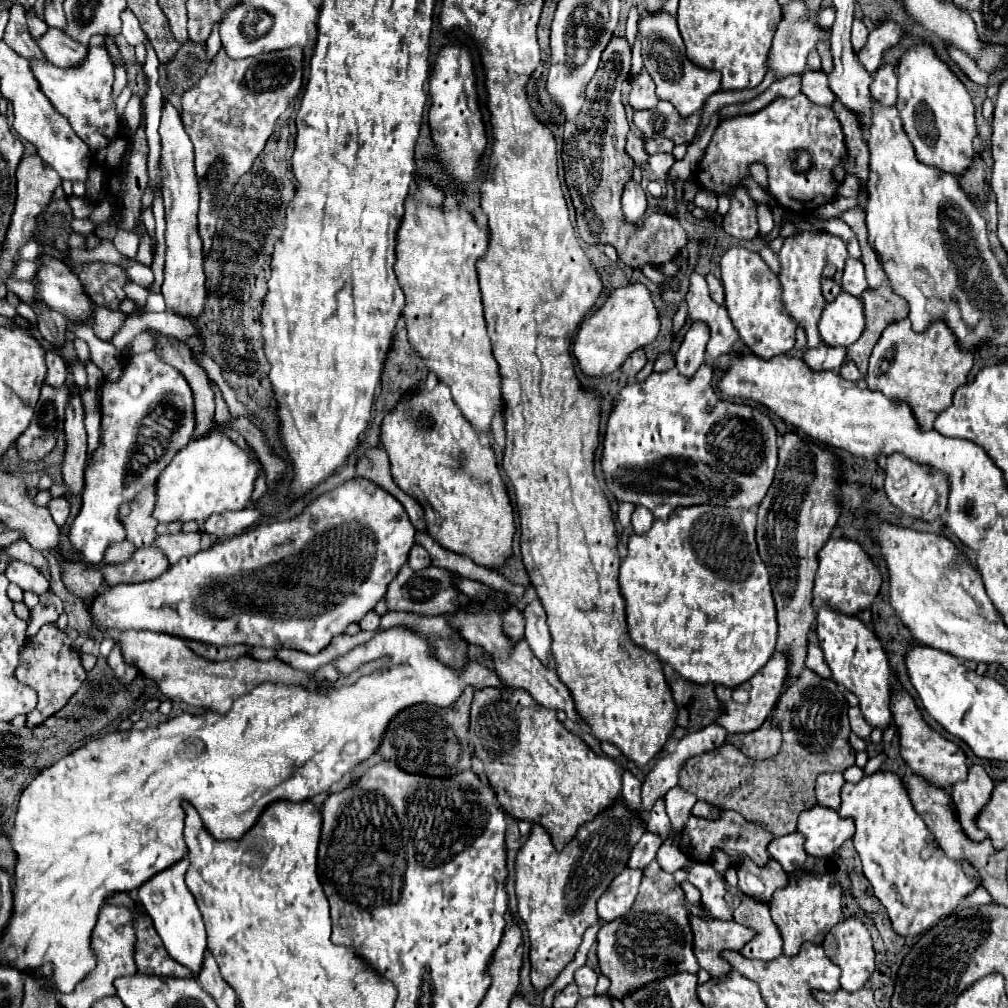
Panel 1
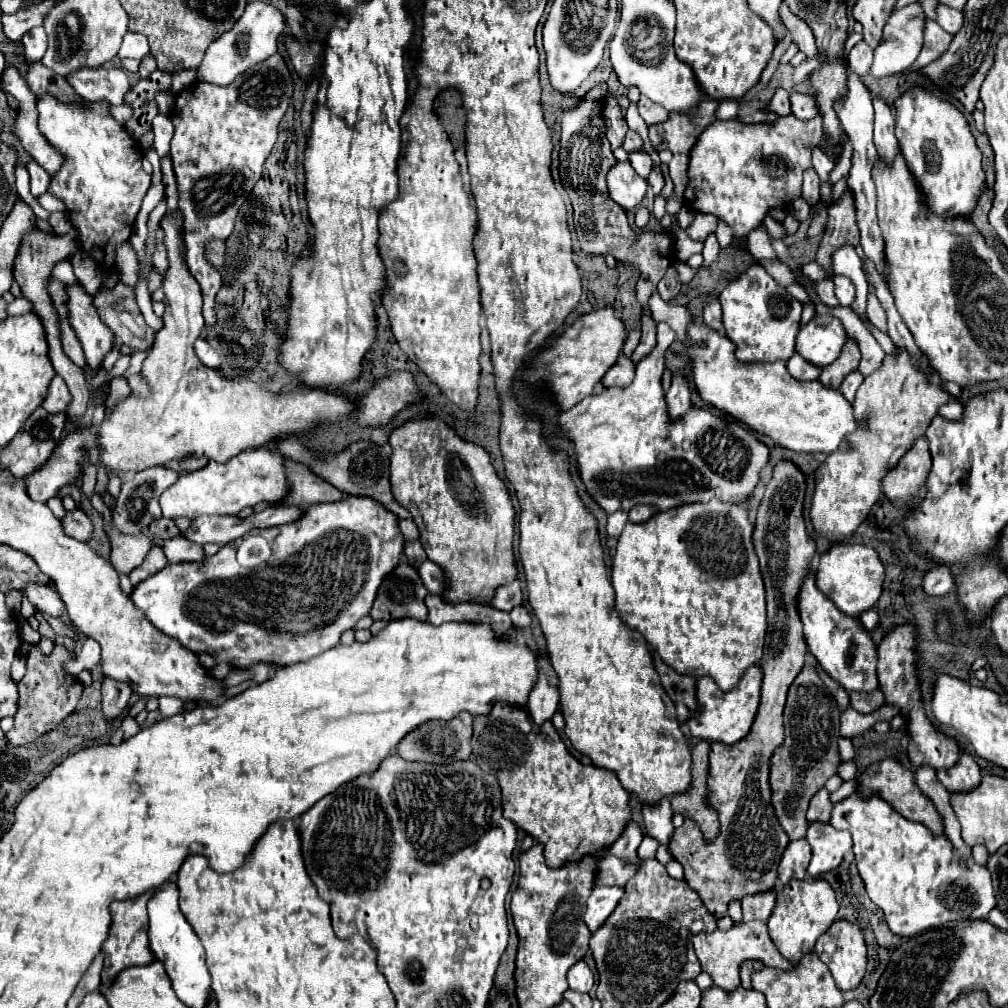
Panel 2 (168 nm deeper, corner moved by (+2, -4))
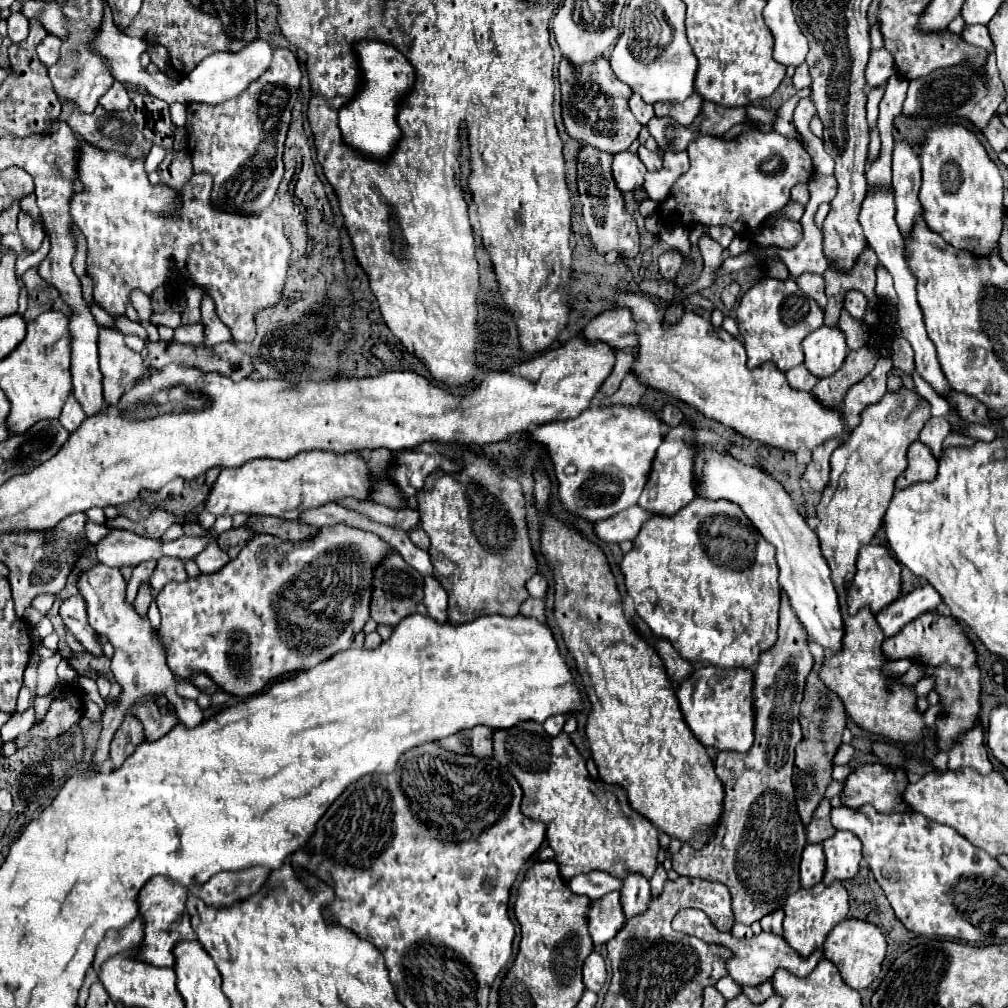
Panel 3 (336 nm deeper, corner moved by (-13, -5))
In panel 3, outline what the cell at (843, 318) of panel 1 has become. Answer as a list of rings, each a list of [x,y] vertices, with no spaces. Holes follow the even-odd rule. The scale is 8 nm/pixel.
[[[822,325],[816,329],[816,333],[810,333],[804,341],[804,365],[816,373],[816,377],[828,377],[834,375],[842,363],[848,357],[848,345],[846,345],[846,335],[840,327],[828,327]]]

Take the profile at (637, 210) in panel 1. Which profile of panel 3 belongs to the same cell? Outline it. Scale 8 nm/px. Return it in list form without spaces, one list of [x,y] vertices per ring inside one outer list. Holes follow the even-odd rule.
[[[630,151],[616,153],[612,171],[616,177],[616,185],[622,193],[634,193],[638,187],[644,185],[646,167],[636,153],[630,153]]]

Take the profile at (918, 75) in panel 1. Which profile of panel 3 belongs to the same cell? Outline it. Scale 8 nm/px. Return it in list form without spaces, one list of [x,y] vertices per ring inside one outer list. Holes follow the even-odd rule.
[[[960,123],[932,125],[920,147],[920,161],[920,203],[928,227],[940,233],[950,245],[968,249],[976,255],[988,255],[996,249],[1004,219],[1002,175],[976,133]]]

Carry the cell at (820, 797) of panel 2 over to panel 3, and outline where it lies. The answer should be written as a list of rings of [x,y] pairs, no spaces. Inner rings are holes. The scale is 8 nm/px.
[[[824,799],[818,805],[818,809],[816,809],[816,813],[814,813],[814,817],[806,829],[808,843],[822,843],[824,839],[828,839],[836,833],[836,829],[832,829],[832,823],[830,823],[830,811],[832,811],[830,799]]]

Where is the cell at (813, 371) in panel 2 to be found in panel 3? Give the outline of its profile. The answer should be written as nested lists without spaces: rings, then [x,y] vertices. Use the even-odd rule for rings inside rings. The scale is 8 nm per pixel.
[[[764,277],[756,285],[752,285],[742,297],[736,307],[736,321],[738,329],[748,353],[748,367],[762,365],[766,361],[772,361],[780,371],[788,371],[788,383],[794,389],[806,389],[810,391],[820,377],[812,375],[804,365],[804,351],[802,341],[808,333],[816,331],[824,323],[824,311],[818,307],[814,299],[810,299],[790,277],[786,281]],[[798,365],[798,367],[796,367]],[[796,367],[796,369],[792,369]]]

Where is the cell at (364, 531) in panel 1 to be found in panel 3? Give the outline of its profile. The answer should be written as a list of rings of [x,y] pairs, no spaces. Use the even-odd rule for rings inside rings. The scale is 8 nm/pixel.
[[[346,523],[328,525],[318,531],[302,541],[278,541],[274,535],[254,535],[238,557],[220,571],[164,585],[156,603],[162,615],[160,635],[168,645],[170,669],[178,677],[206,673],[224,691],[244,697],[260,693],[266,683],[280,675],[310,669],[330,655],[352,647],[352,637],[370,619],[374,571],[394,549],[376,533]],[[262,547],[270,549],[270,565],[258,563]]]

